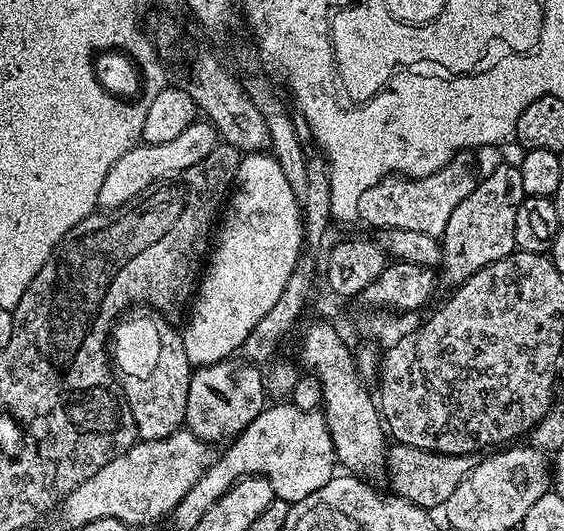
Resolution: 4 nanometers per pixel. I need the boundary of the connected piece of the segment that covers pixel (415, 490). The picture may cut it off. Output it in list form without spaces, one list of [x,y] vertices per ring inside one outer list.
[[[399,445],[388,446],[383,466],[384,476],[389,476],[389,485],[394,494],[403,500],[418,505],[421,509],[430,511],[440,510],[454,494],[455,487],[463,482],[464,477],[476,467],[478,458],[464,453],[451,455],[450,453],[432,453],[419,447]]]

